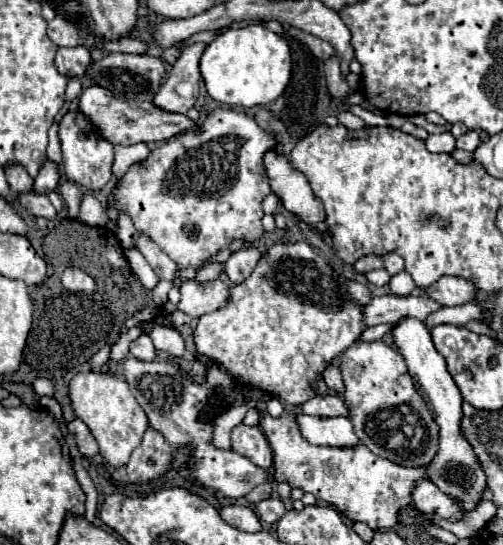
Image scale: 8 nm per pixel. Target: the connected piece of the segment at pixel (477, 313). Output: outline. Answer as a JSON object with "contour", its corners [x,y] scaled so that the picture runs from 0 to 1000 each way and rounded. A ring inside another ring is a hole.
{"contour":[[[934,552],[926,560],[911,560],[911,563],[879,563],[875,571],[859,574],[851,585],[847,585],[847,596],[851,600],[863,600],[863,596],[922,596],[938,585],[958,585],[962,571],[946,560],[946,552]]]}

